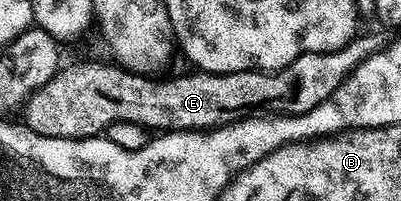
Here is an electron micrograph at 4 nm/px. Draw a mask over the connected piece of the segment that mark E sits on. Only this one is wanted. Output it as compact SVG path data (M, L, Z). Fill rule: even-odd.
M376 34L367 37L355 36L344 47L331 53L305 53L300 55L288 67L273 71L249 69L235 73L204 73L190 71L183 77L172 81L158 81L141 73L131 73L117 63L105 65L102 61L82 61L79 65L59 68L48 83L25 98L26 117L24 124L40 135L49 137L97 137L105 134L106 128L117 121L127 121L143 125L148 131L205 131L219 129L222 125L231 125L244 117L255 115L293 115L312 111L320 103L324 103L344 83L344 79L355 72L373 53L383 48Z

